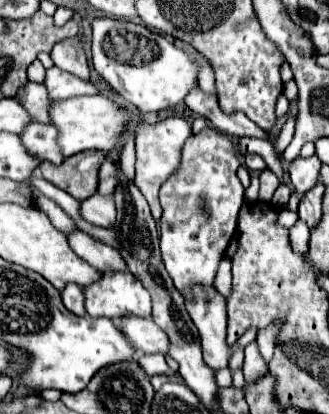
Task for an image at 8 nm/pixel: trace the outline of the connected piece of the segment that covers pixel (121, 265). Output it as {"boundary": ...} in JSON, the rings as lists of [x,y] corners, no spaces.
{"boundary":[[[75,230],[75,232],[67,234],[67,240],[69,240],[69,246],[73,248],[73,252],[79,258],[83,258],[85,262],[89,262],[93,268],[97,268],[101,272],[105,272],[105,270],[127,270],[121,254],[115,248],[91,238],[83,230]]]}

